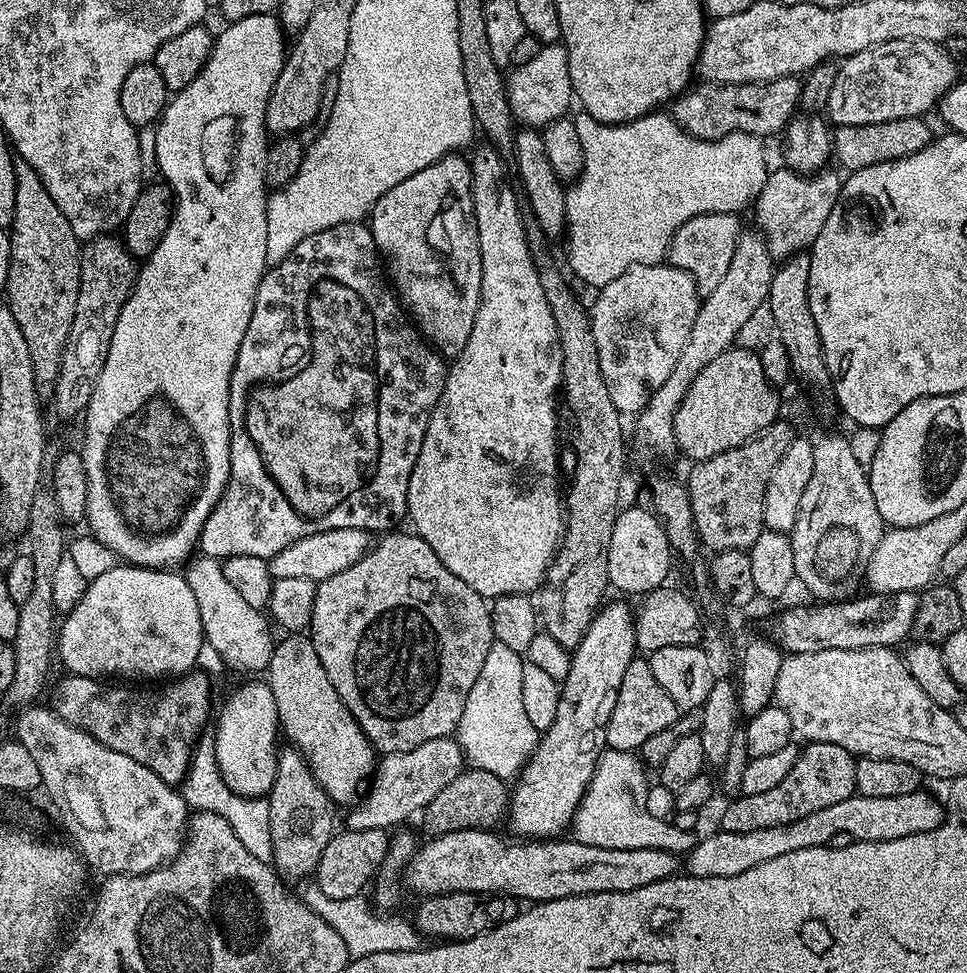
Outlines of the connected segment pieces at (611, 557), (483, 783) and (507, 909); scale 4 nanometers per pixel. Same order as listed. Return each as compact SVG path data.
M621 507L616 513L616 521L614 522L614 534L610 534L610 550L606 558L606 566L608 567L608 583L613 589L616 588L620 592L629 592L635 598L643 597L649 592L653 592L655 588L665 587L668 571L672 568L672 560L674 561L674 550L668 541L668 535L664 529L663 523L655 511L644 508L627 508Z
M469 767L460 772L450 786L445 786L424 808L422 819L432 836L450 834L454 830L474 830L475 828L497 827L496 823L503 821L510 799L510 788L505 781L481 768Z
M455 892L441 896L429 896L419 901L416 908L414 925L420 934L432 942L451 942L469 940L491 928L497 928L502 922L510 922L518 911L515 896L506 896L494 892Z

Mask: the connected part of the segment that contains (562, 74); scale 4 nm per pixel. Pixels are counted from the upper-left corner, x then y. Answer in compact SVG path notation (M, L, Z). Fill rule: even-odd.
M563 43L543 45L531 62L515 65L507 73L506 87L510 110L523 127L543 130L550 122L565 119L569 115L568 107L574 104L574 93L570 82L570 62Z

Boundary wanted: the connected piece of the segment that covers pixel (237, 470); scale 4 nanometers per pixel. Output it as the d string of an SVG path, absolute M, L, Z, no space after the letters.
M357 222L355 224L339 224L330 230L322 230L318 234L310 234L310 238L302 238L298 246L289 254L287 260L281 264L273 264L264 273L260 280L260 285L254 298L254 310L250 318L250 326L246 326L246 338L242 338L242 346L238 350L236 365L230 378L230 402L228 403L228 417L230 418L230 474L228 475L228 485L224 488L220 500L214 506L210 518L200 531L199 551L206 556L213 556L218 561L225 561L230 556L238 554L254 554L254 558L262 558L265 562L277 556L286 546L306 538L310 534L318 534L326 530L342 530L343 528L363 528L369 534L387 534L397 526L405 523L408 515L408 487L410 486L410 474L414 470L414 462L418 462L418 454L422 450L422 438L426 438L426 426L432 417L432 411L436 409L436 404L444 392L444 377L446 375L446 360L441 356L427 340L424 339L419 328L410 319L407 311L402 307L385 269L382 267L382 257L376 251L376 243L372 237L372 229L367 223Z

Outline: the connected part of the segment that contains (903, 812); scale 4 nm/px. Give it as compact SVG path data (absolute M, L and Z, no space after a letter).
M927 790L898 794L898 798L870 798L857 794L834 806L814 810L814 814L786 826L752 830L746 834L715 830L709 836L701 835L696 845L686 853L686 872L694 878L730 878L746 870L754 870L754 866L762 866L762 862L770 862L770 858L794 854L794 850L823 848L837 833L849 833L854 841L890 842L910 834L932 832L944 818L944 808L939 799L935 795L932 797Z

